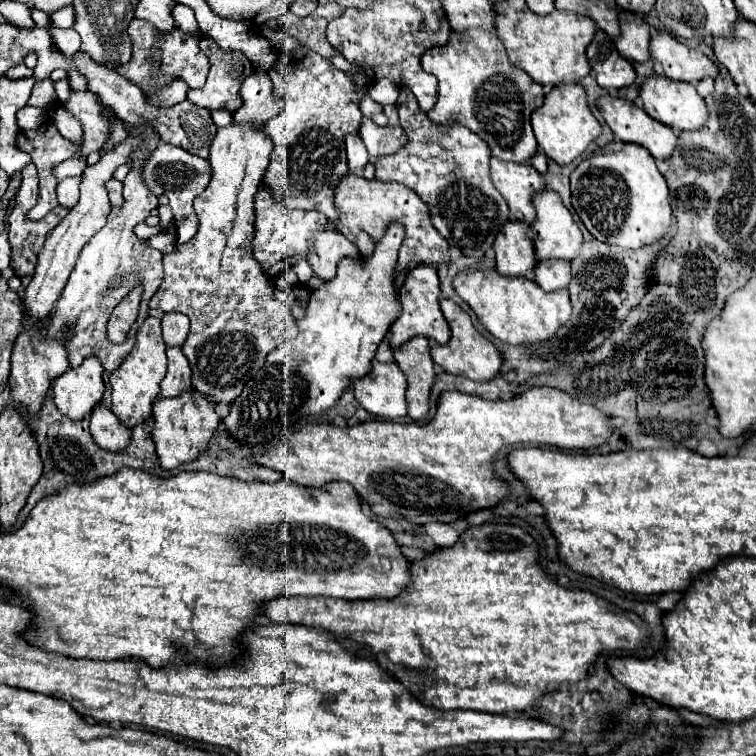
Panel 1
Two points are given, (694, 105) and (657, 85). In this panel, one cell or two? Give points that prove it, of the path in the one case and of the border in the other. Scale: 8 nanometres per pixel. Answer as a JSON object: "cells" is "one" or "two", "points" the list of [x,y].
{"cells":"one","points":[[675,103]]}

